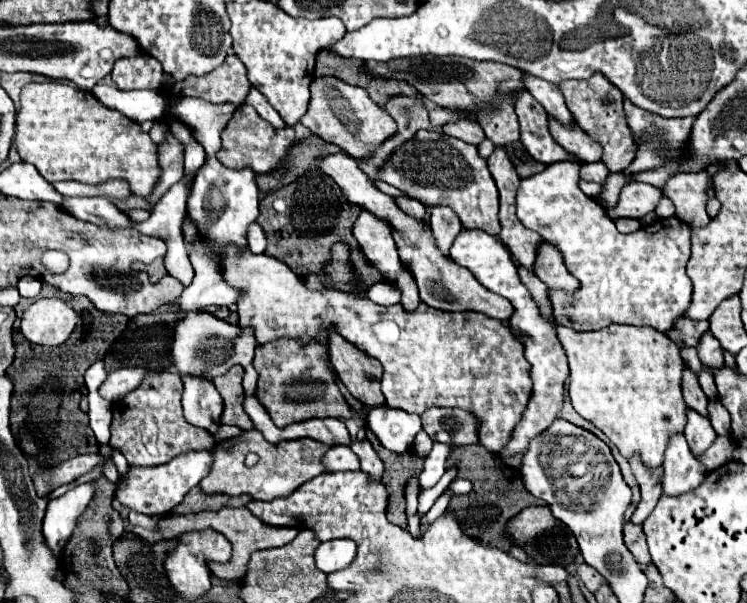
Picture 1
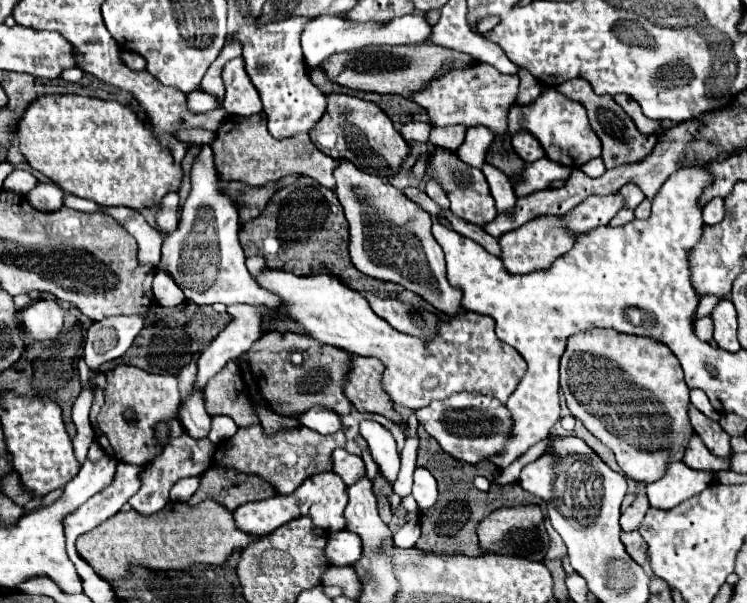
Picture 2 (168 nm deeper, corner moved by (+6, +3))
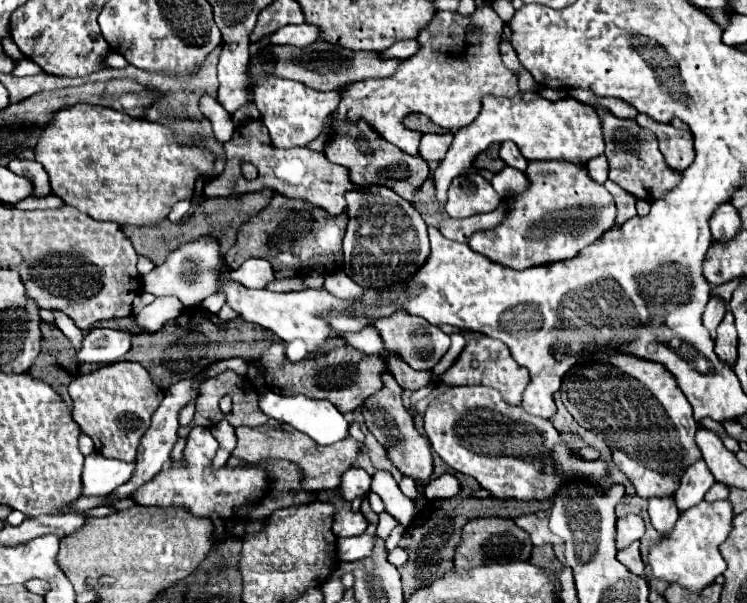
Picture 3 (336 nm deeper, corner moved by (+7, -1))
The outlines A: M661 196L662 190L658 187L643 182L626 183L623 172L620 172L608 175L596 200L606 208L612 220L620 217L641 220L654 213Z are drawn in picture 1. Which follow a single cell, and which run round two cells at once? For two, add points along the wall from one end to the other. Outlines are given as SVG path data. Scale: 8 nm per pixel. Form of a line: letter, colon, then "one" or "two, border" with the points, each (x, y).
A: two, border (626, 183), (619, 192), (615, 204), (606, 208)

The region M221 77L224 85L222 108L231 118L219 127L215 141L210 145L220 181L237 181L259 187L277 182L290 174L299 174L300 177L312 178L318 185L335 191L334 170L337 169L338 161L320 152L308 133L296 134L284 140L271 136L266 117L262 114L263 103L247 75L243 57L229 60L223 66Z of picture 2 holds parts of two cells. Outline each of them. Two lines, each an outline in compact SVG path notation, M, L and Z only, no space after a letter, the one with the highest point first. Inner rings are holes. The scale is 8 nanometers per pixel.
M242 56L229 60L223 66L221 77L224 85L222 108L231 118L250 117L262 113L263 103L247 75Z
M259 113L250 117L232 117L219 127L216 134L217 137L210 148L217 175L222 183L237 181L251 187L259 187L269 182L277 182L290 174L299 174L300 177L312 178L318 185L335 191L334 170L337 169L338 161L320 152L308 133L278 140L271 136L266 117Z

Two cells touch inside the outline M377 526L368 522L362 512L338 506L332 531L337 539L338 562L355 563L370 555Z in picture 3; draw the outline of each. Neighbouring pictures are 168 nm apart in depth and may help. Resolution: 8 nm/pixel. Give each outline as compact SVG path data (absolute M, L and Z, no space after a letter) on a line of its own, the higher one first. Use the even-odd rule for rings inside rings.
M338 506L333 516L332 531L337 538L359 536L366 533L369 522L362 512Z
M370 523L365 534L337 539L336 557L338 562L355 563L370 555L377 526Z

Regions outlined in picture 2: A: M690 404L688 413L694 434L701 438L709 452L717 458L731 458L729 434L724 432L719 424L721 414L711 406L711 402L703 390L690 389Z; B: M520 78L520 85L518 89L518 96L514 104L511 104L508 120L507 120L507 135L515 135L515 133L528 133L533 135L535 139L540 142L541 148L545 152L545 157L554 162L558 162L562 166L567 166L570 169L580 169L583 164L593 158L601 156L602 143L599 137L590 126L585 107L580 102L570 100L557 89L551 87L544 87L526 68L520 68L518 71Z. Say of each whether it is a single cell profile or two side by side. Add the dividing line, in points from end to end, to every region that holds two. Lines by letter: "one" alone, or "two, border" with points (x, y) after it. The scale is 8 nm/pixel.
A: two, border (691, 405), (694, 405), (710, 419), (717, 422)
B: two, border (544, 87), (532, 100), (526, 103), (516, 101)

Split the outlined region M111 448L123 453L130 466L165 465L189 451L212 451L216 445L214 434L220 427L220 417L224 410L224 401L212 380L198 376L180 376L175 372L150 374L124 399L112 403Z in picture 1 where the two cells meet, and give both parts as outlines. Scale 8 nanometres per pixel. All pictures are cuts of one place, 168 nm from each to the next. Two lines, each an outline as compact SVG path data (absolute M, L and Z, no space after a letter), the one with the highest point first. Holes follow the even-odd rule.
M175 372L150 374L124 399L112 403L111 448L123 453L130 466L165 465L189 451L212 451L216 445L214 434L195 427L185 419L182 408L182 376Z
M182 376L182 408L185 419L195 427L215 434L220 427L224 401L212 380Z

